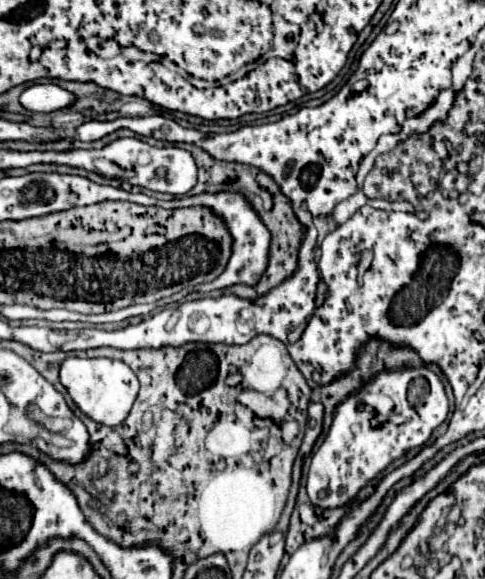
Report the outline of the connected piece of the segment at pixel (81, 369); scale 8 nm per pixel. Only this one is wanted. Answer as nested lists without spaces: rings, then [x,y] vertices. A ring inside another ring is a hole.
[[[66,357],[60,365],[60,383],[66,387],[82,413],[86,413],[92,421],[110,427],[120,425],[128,417],[138,395],[138,379],[134,371],[116,359]]]

